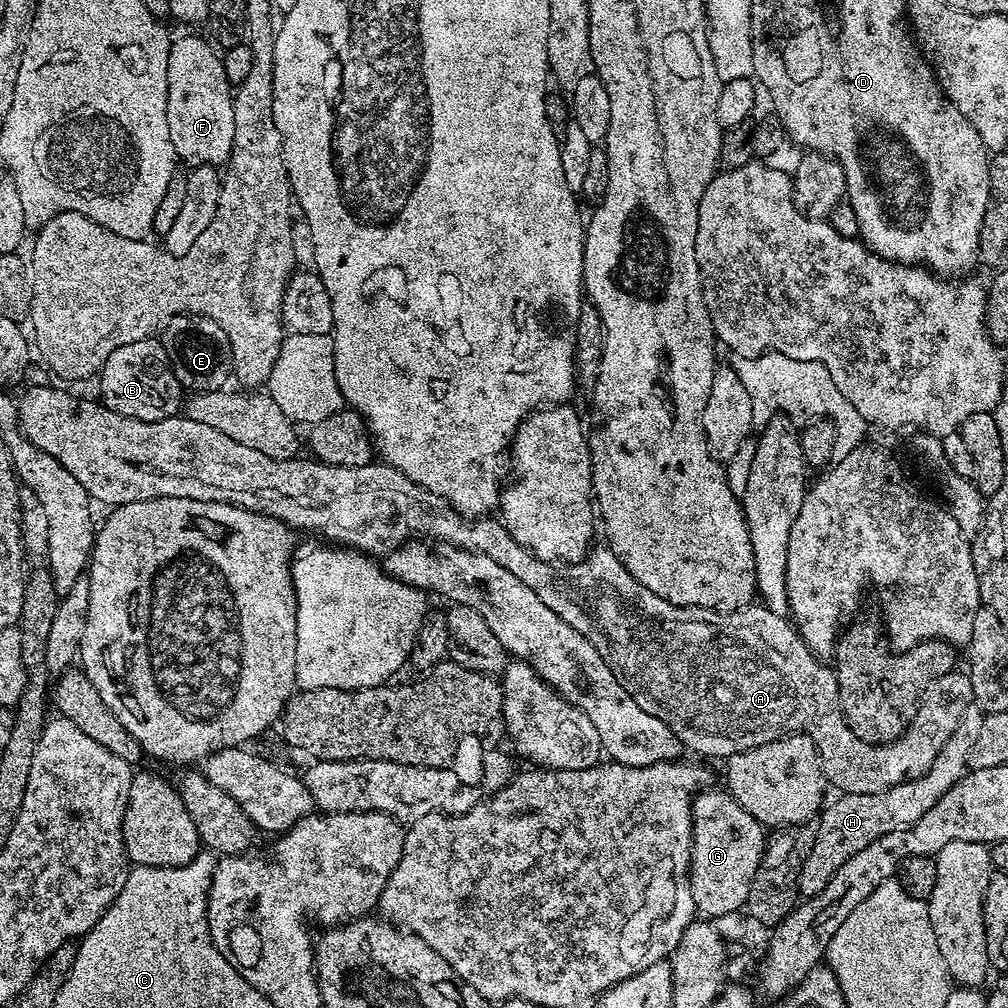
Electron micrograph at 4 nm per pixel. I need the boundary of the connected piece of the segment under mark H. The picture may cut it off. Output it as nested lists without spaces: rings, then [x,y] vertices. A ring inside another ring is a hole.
[[[969,706],[964,712],[964,717],[958,722],[958,726],[954,726],[954,730],[944,745],[938,750],[938,754],[934,758],[928,771],[924,775],[919,776],[916,780],[903,780],[901,784],[895,784],[893,788],[887,788],[884,792],[875,792],[874,794],[840,794],[832,805],[825,807],[819,813],[818,821],[815,825],[816,837],[814,844],[810,846],[810,850],[806,854],[806,858],[802,862],[802,870],[800,871],[800,891],[805,897],[818,894],[826,886],[826,882],[830,882],[830,878],[834,878],[834,874],[838,870],[838,866],[842,866],[842,862],[846,862],[846,858],[850,858],[854,854],[858,854],[858,850],[864,850],[870,842],[874,842],[878,838],[882,838],[891,832],[897,832],[900,828],[908,828],[922,816],[926,814],[926,810],[930,810],[930,806],[934,806],[934,802],[938,800],[950,788],[952,784],[964,776],[966,769],[969,767],[968,751],[970,746],[974,746],[975,739],[978,738],[979,732],[982,730],[982,722],[985,713],[979,707]]]

